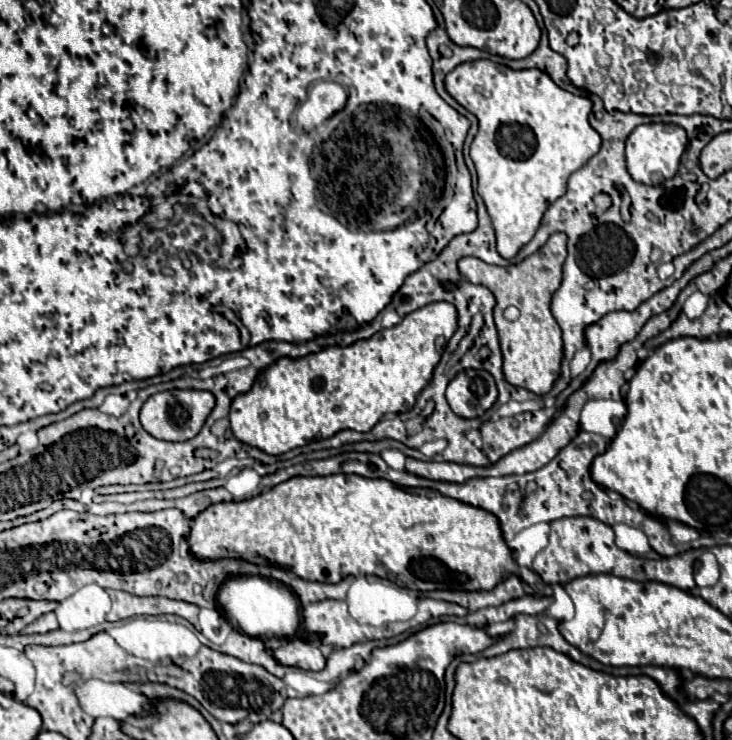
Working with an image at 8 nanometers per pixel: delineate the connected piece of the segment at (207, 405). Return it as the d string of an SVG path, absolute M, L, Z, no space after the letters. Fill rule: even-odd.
M173 389L151 395L143 409L141 409L141 425L147 433L151 433L155 439L161 441L189 441L193 439L201 427L205 425L205 419L215 407L215 399L209 391L191 391L191 389Z

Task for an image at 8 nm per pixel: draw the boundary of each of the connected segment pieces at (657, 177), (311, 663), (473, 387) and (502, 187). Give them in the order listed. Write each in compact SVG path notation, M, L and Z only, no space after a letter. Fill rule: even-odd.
M663 123L639 125L627 139L627 147L625 147L627 171L637 183L659 187L677 175L685 147L687 147L687 133L679 125L663 125Z
M287 639L273 651L273 657L283 667L299 667L305 671L321 671L325 667L325 657L321 651L301 639Z
M471 369L459 373L447 387L447 403L457 417L475 419L497 401L495 381L487 371Z
M485 59L461 63L461 67L455 67L445 77L445 89L459 105L463 105L479 119L479 131L471 143L471 159L479 177L477 193L483 197L487 213L493 221L499 255L513 259L519 249L533 239L549 205L565 195L569 175L585 167L587 161L597 155L601 137L587 121L593 103L587 97L577 97L557 87L553 79L539 69L511 71Z

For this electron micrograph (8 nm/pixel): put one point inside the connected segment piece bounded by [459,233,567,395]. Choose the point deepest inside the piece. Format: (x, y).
(532, 347)

